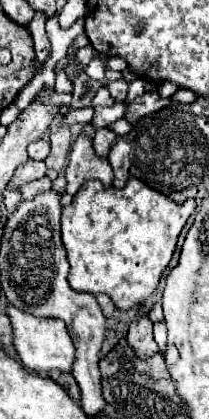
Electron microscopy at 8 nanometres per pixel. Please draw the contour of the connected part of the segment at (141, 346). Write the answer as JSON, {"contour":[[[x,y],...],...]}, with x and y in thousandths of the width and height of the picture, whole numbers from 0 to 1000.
{"contour":[[[679,754],[660,764],[641,764],[612,783],[612,821],[651,835],[660,850],[679,854],[708,854],[727,845],[756,840],[756,826],[737,816],[737,802],[727,802],[727,768],[708,754]]]}

